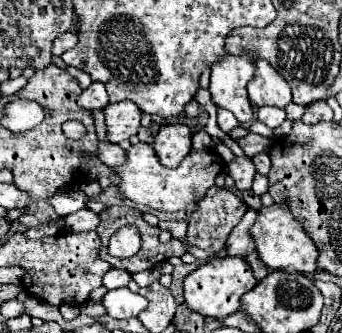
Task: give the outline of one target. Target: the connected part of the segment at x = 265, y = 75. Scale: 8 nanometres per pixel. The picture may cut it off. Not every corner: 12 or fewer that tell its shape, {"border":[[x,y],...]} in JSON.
{"border":[[265,59],[247,91],[255,107],[287,107],[289,83]]}

